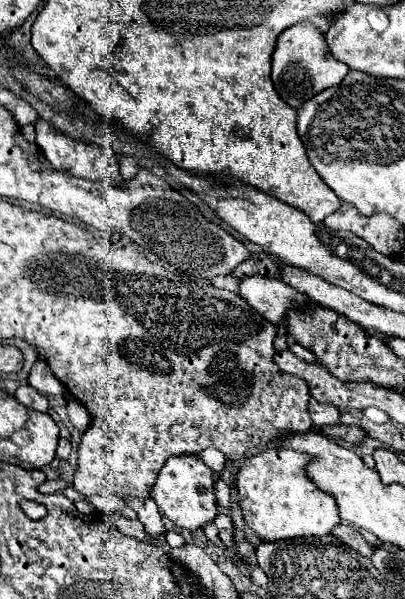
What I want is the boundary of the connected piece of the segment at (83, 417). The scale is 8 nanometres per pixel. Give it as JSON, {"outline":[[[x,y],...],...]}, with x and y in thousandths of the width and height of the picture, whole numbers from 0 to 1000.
{"outline":[[[180,664],[180,668],[165,671],[165,691],[170,691],[170,701],[175,701],[175,708],[180,708],[180,715],[185,715],[190,721],[210,721],[210,718],[220,715],[225,694],[220,694],[215,681],[200,678],[195,668]]]}

